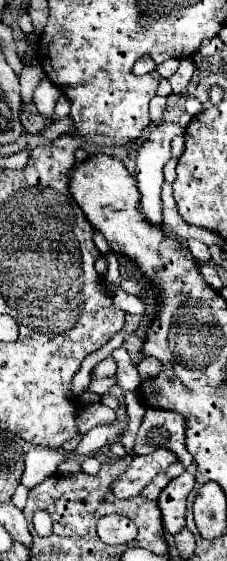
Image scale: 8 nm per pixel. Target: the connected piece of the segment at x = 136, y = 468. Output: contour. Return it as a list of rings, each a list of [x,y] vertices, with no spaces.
[[[156,449],[150,455],[132,455],[128,469],[120,475],[118,483],[112,487],[114,495],[120,497],[136,497],[160,471],[164,471],[176,459],[168,449]]]

